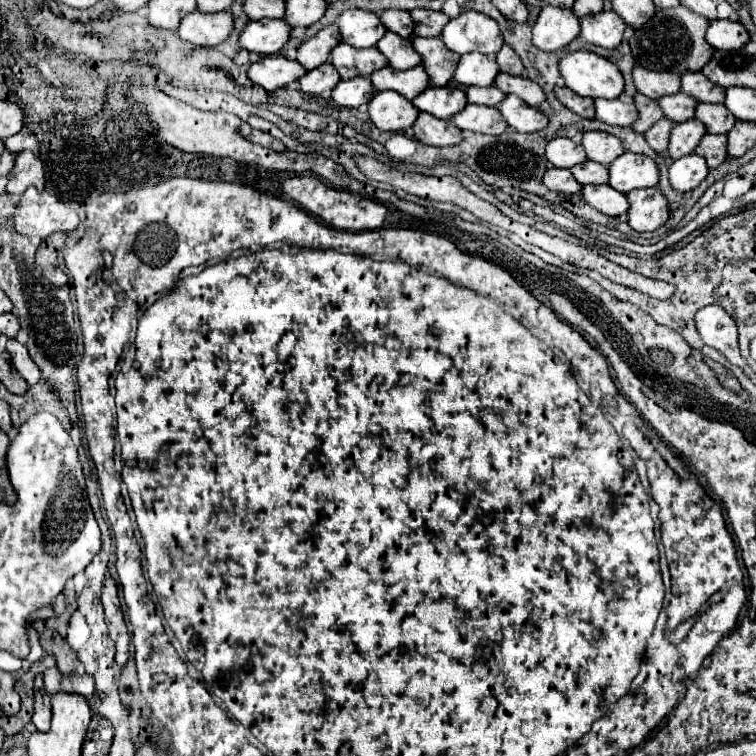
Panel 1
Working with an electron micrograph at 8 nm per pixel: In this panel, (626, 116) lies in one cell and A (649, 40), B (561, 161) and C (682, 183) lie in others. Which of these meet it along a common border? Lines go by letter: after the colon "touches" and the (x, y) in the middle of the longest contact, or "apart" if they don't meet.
A: apart
B: apart
C: apart

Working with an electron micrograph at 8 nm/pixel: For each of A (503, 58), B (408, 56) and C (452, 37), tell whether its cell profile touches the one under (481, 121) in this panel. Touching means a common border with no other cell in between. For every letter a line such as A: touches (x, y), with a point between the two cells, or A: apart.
A: apart
B: apart
C: apart

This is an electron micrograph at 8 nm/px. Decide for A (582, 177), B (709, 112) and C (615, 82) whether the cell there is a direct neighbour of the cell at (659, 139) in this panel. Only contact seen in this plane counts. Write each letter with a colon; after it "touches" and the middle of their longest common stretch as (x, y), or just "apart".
A: apart
B: apart
C: apart

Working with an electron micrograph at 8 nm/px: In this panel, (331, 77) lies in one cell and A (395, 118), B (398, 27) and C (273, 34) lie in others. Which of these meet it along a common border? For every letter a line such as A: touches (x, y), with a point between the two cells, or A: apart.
A: apart
B: apart
C: apart

